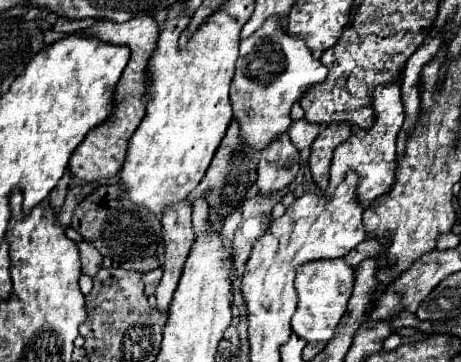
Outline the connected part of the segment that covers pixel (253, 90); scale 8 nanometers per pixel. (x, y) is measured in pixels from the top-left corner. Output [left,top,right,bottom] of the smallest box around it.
[230,20,328,154]

